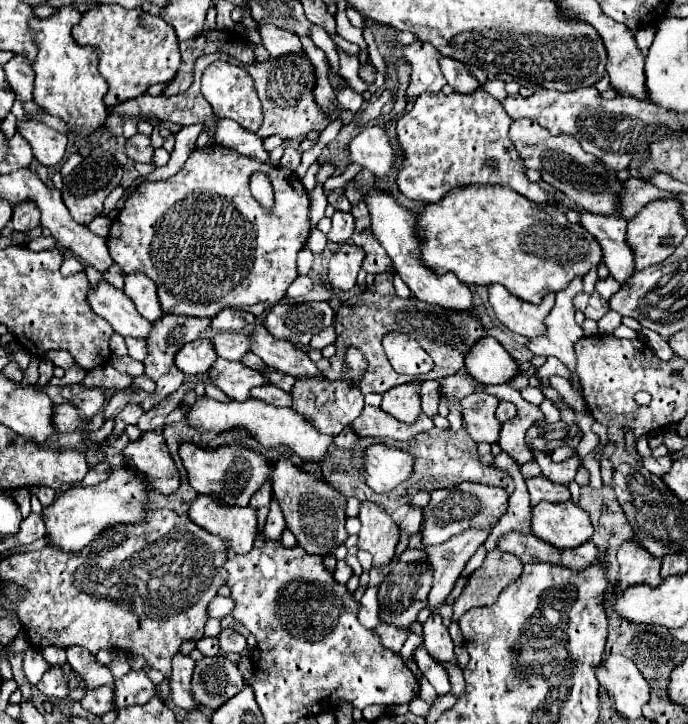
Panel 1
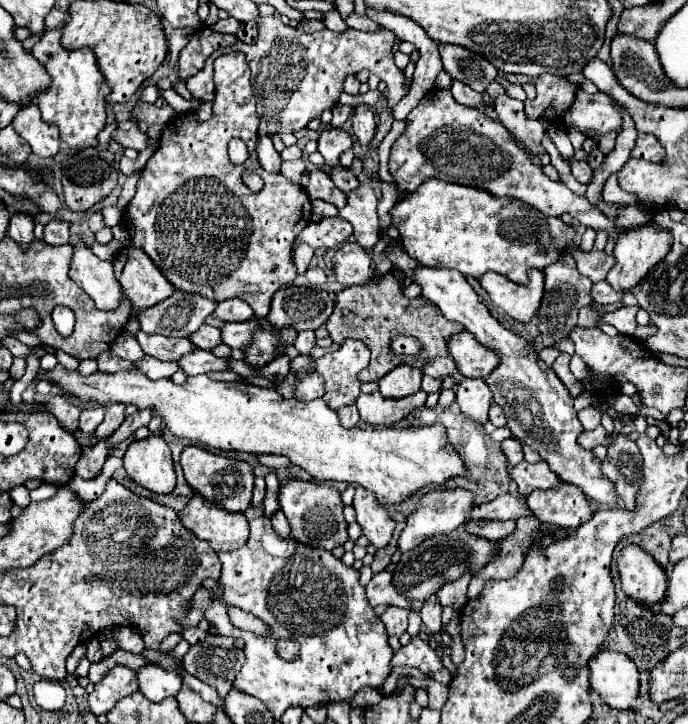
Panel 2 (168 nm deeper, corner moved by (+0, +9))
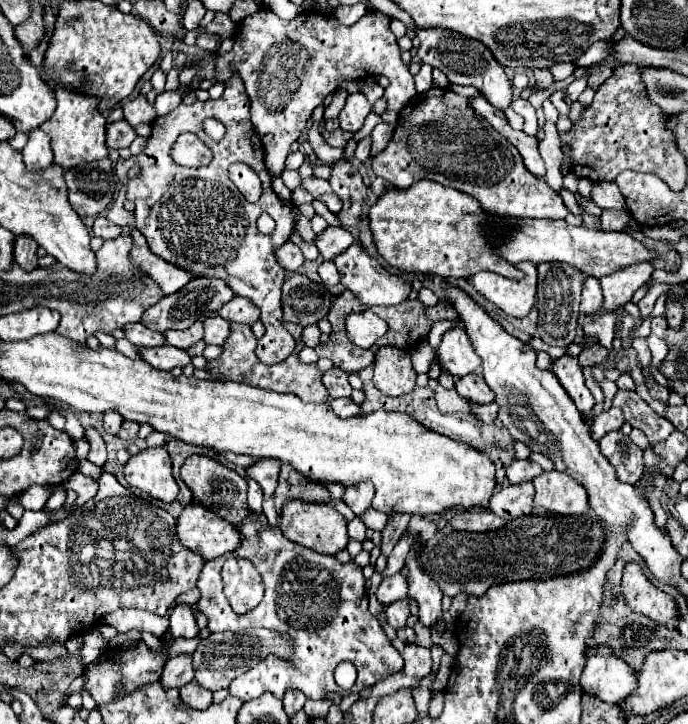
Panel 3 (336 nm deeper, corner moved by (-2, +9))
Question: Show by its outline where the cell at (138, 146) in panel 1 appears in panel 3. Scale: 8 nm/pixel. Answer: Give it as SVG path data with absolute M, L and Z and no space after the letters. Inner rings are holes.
M116 121L116 123L108 123L106 125L106 145L110 149L122 149L122 147L130 147L130 143L136 139L134 129L130 127L128 121Z

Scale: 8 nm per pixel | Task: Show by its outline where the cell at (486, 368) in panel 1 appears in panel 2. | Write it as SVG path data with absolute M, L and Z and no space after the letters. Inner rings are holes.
M468 331L452 335L448 351L464 377L488 377L500 365L500 355L484 347Z

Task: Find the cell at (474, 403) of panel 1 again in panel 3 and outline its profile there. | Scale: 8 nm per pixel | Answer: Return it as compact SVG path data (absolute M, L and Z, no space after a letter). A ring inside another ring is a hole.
M480 369L474 373L468 373L466 377L460 377L456 381L456 391L474 403L490 403L494 399L494 393L490 391L490 387L486 387L486 381L482 379Z

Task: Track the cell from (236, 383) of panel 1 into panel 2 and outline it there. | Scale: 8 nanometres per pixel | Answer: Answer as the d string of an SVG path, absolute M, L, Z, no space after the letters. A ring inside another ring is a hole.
M196 349L190 355L184 355L184 359L180 359L178 365L190 377L198 375L198 373L230 371L230 359L228 357L216 357L212 351L202 351L202 349Z

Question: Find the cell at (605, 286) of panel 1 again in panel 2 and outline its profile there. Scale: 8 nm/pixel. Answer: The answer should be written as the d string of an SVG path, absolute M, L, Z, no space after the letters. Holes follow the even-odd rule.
M570 247L568 253L574 255L578 271L582 275L590 277L592 283L598 283L598 281L606 279L608 271L614 267L614 257L612 255L606 255L604 251L592 249L590 253L582 253L582 251L578 251L578 247Z

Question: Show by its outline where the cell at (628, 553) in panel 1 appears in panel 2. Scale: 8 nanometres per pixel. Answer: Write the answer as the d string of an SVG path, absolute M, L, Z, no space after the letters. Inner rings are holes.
M626 545L616 559L622 589L638 603L652 605L664 599L666 571L640 545Z

